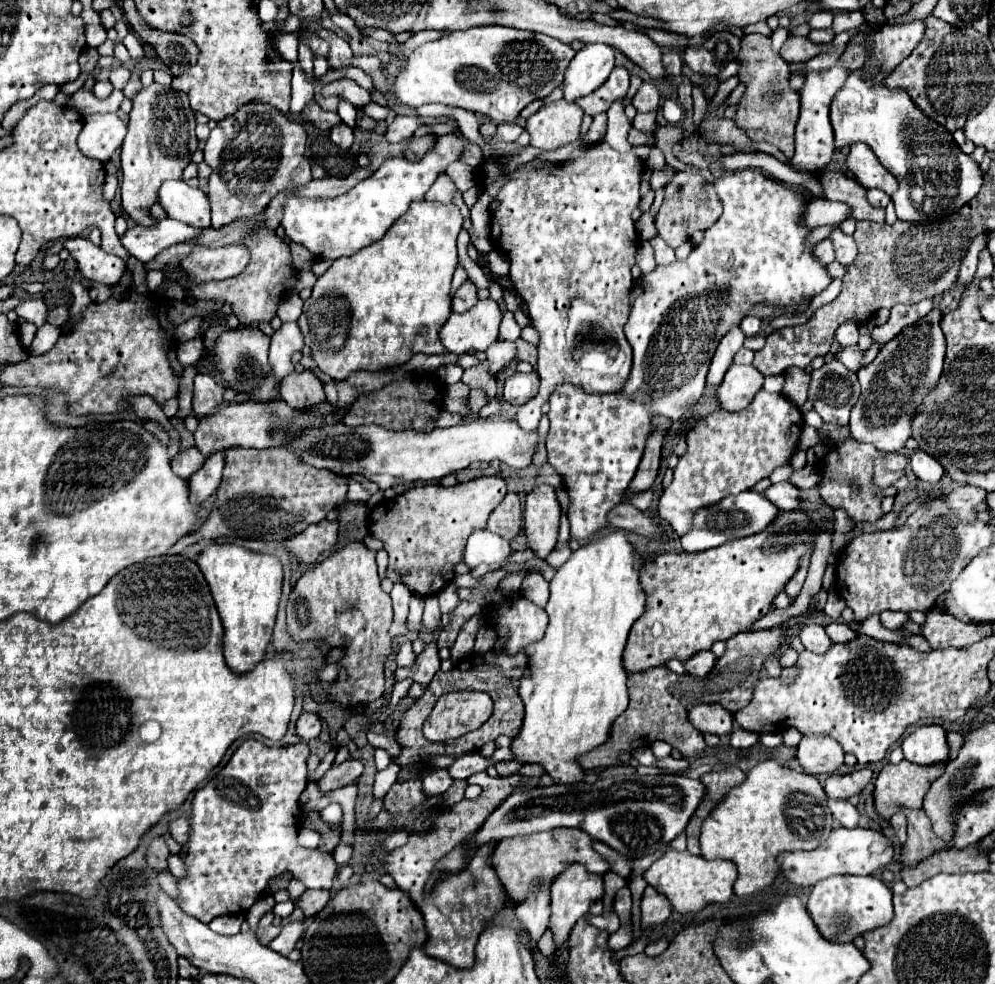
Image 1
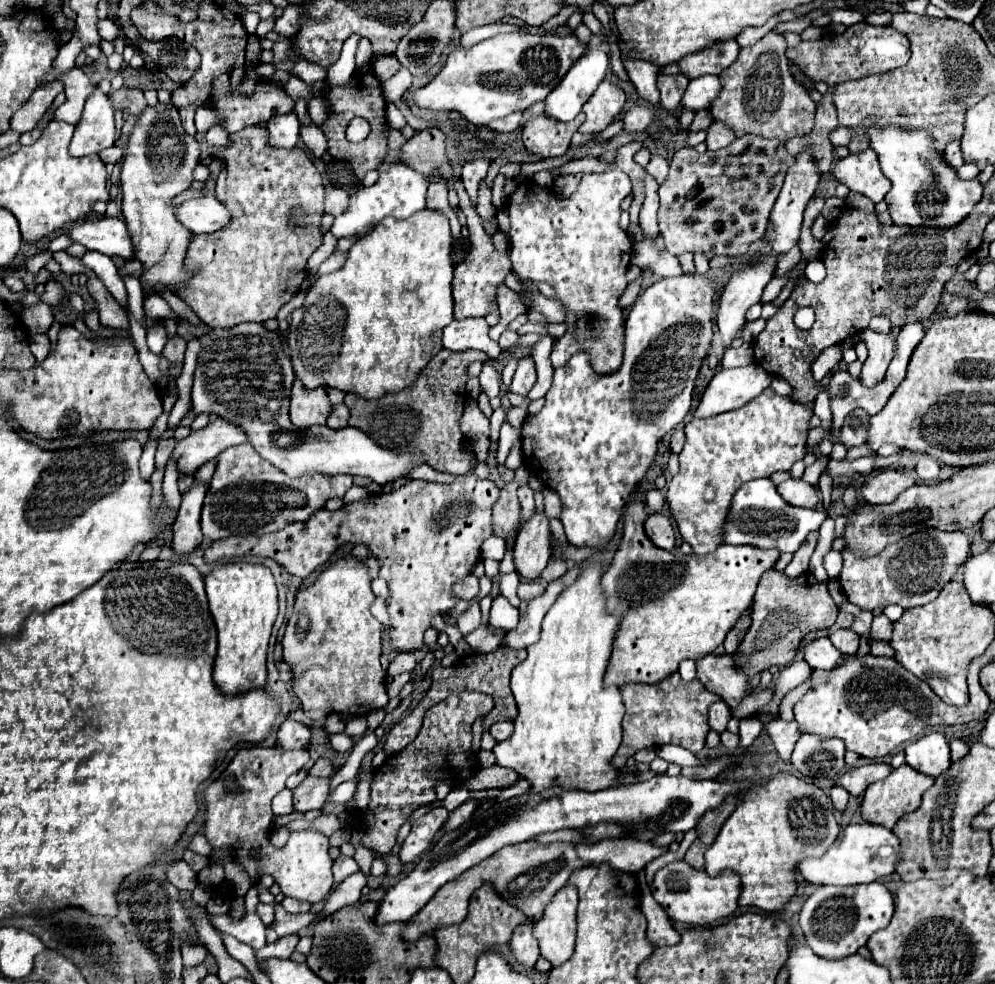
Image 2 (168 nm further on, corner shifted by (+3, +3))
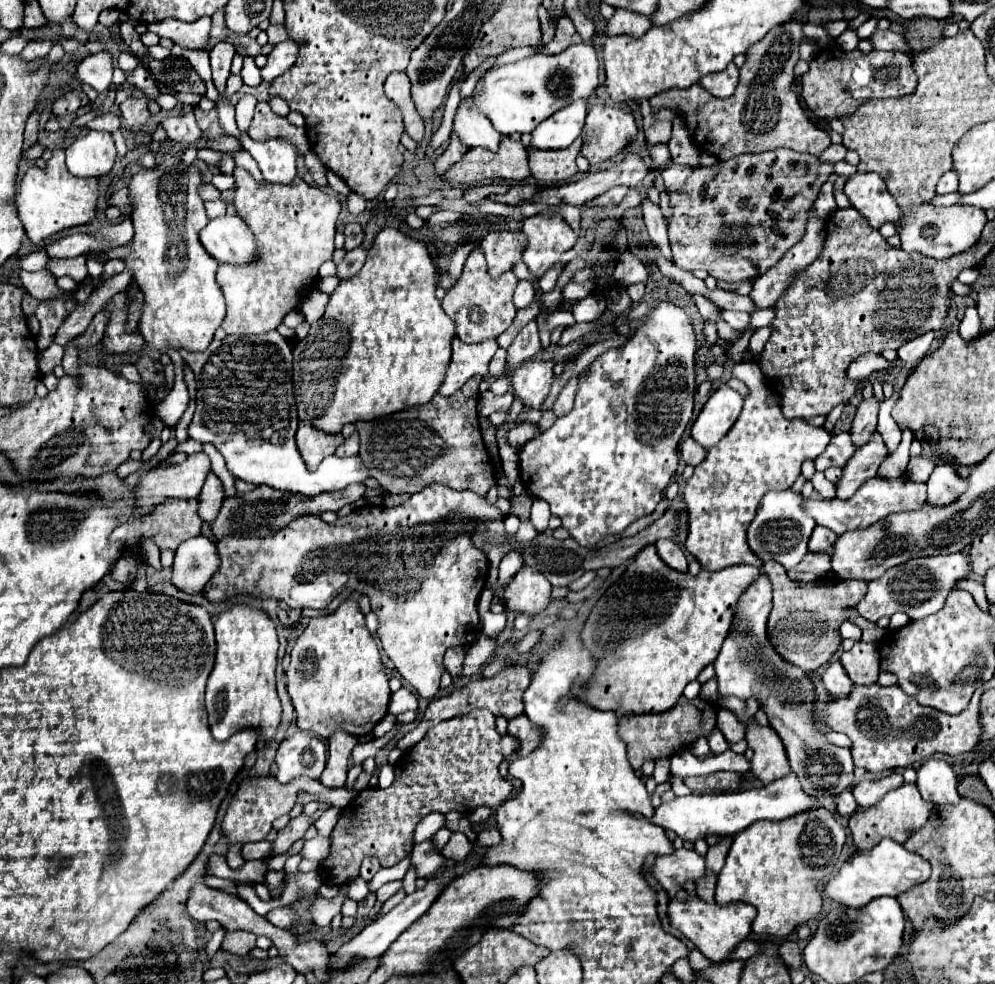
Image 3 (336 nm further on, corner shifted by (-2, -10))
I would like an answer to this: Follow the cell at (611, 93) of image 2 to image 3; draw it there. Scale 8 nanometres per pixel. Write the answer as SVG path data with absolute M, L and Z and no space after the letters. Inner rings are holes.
M597 103L587 113L583 137L585 143L581 155L591 165L597 165L617 157L627 145L631 145L637 137L637 127L631 113Z

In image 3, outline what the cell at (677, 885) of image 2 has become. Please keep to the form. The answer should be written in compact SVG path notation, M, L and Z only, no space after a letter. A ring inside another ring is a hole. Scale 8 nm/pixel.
M681 891L675 899L669 903L669 919L675 929L679 929L689 941L695 943L695 947L715 965L725 963L731 959L733 951L741 941L745 941L751 935L751 923L755 919L757 911L753 905L743 905L743 903L731 903L727 907L721 907L717 903L709 905L687 891Z

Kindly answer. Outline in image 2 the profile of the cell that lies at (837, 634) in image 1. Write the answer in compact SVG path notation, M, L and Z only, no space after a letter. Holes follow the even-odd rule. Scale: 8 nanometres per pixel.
M836 628L834 632L830 632L830 640L832 644L842 652L842 654L856 654L858 652L858 634L852 632L852 630L842 630L842 628Z

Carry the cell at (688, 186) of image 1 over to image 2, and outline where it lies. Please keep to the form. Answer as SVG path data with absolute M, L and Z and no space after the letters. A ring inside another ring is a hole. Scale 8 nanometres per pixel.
M742 136L736 138L730 146L716 152L696 152L694 148L680 148L670 160L670 172L664 184L660 186L660 210L658 210L658 226L660 236L664 238L666 250L670 254L696 252L702 250L708 254L726 254L738 256L748 250L748 246L762 238L766 230L766 222L770 218L770 210L778 192L782 188L786 170L794 164L794 156L790 156L778 140L768 140L762 136Z

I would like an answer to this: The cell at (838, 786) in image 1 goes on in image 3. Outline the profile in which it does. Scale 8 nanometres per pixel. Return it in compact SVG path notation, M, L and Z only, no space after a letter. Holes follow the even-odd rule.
M891 773L889 777L875 779L875 781L867 781L867 779L859 781L857 785L853 785L851 791L853 791L853 795L861 807L871 807L871 805L879 803L885 793L889 793L891 789L897 789L901 785L903 785L903 775Z

